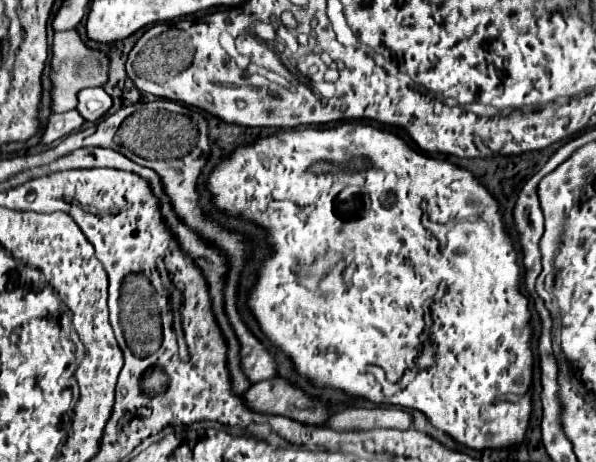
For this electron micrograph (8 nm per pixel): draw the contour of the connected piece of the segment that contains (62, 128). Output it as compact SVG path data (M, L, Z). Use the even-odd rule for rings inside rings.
M69 110L69 112L63 112L63 114L51 114L49 122L47 122L47 126L41 134L41 142L53 144L55 140L79 130L83 122L85 120L81 118L81 114L77 114L77 110Z

